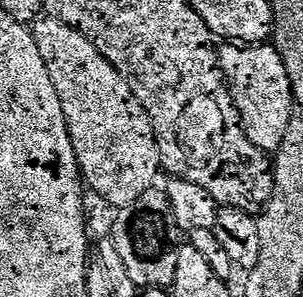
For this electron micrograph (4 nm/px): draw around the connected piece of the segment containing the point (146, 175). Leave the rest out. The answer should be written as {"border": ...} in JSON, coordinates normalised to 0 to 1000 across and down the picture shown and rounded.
{"border":[[[132,57],[102,81],[99,101],[112,138],[125,152],[125,178],[139,192],[139,205],[158,236],[165,273],[185,303],[185,333],[198,347],[198,384],[211,394],[211,421],[224,431],[224,471],[238,478],[238,498],[251,519],[251,559],[264,566],[267,606],[317,657],[333,657],[356,684],[383,684],[380,690],[406,690],[426,684],[469,653],[469,646],[492,640],[502,603],[502,549],[508,562],[508,539],[518,532],[521,512],[515,505],[515,468],[502,458],[502,424],[488,404],[488,384],[469,367],[469,354],[442,327],[442,313],[429,300],[429,286],[416,286],[416,273],[376,232],[376,219],[363,219],[363,205],[350,205],[350,192],[337,192],[337,178],[323,178],[323,165],[310,165],[310,152],[297,152],[297,138],[284,138],[284,125],[271,125],[271,111],[257,111],[244,98],[231,98],[205,71],[188,64],[162,64],[155,57]]]}

